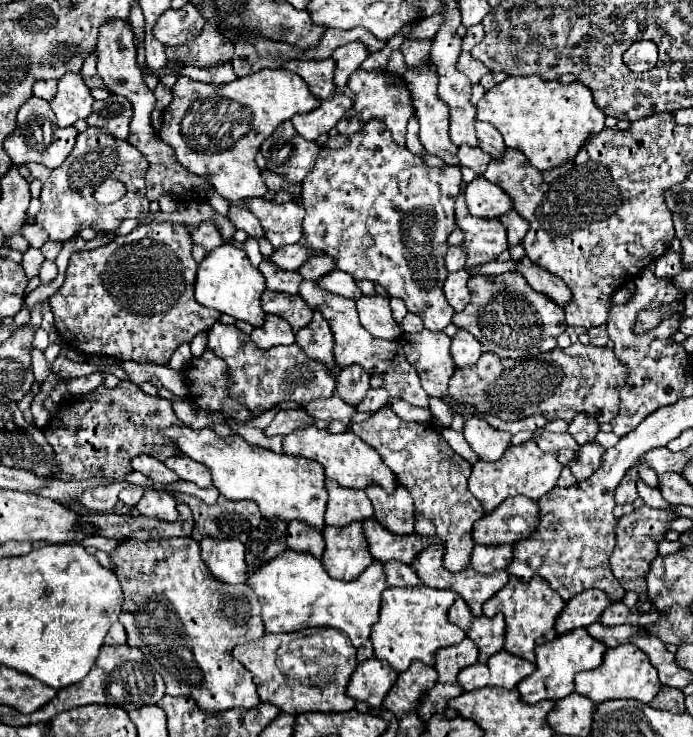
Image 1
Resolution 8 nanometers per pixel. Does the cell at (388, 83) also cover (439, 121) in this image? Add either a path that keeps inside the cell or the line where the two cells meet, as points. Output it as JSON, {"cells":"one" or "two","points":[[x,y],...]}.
{"cells":"two","points":[[402,77],[402,79],[405,81],[406,87],[409,89],[410,92],[410,99],[414,108],[413,114]]}

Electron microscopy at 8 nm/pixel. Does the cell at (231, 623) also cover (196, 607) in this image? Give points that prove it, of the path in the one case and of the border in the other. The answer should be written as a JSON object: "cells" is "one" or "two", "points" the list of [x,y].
{"cells":"one","points":[[212,621]]}

